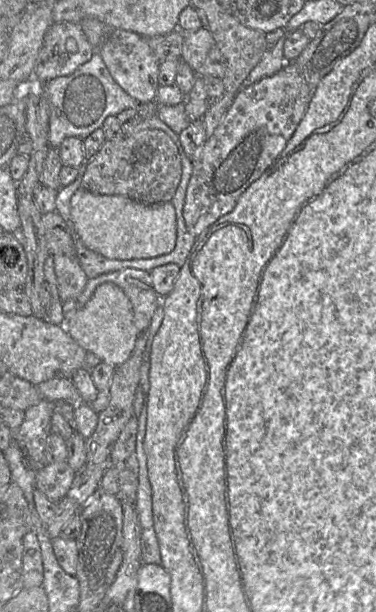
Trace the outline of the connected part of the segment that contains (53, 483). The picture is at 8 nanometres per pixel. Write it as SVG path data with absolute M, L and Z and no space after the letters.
M67 461L47 464L36 472L36 489L49 500L59 503L67 497L76 475Z

